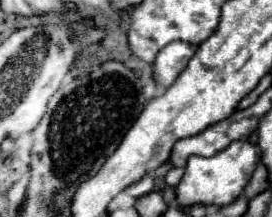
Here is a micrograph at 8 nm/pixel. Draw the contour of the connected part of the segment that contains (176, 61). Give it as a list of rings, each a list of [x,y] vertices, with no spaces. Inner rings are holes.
[[[169,43],[169,47],[163,47],[153,63],[155,83],[163,87],[173,85],[177,75],[187,67],[193,53],[195,47],[189,47],[189,43]]]

